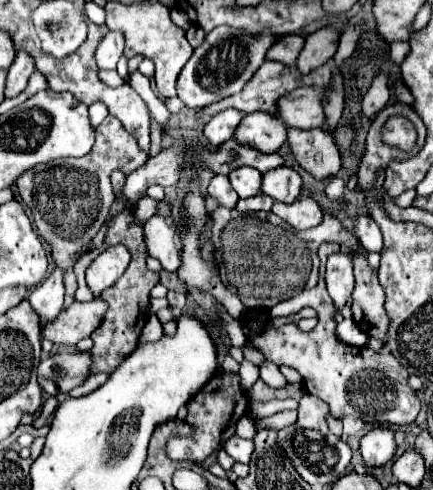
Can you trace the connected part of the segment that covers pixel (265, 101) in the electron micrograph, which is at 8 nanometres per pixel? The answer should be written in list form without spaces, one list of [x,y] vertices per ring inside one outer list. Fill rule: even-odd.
[[[264,61],[264,65],[260,65],[260,69],[256,69],[256,73],[252,75],[252,81],[248,81],[248,85],[244,85],[244,89],[232,97],[226,97],[224,101],[218,101],[216,105],[208,105],[204,109],[198,111],[198,117],[212,117],[224,109],[238,109],[242,113],[254,113],[254,111],[264,111],[264,113],[276,113],[276,101],[278,97],[282,97],[284,93],[290,93],[294,91],[296,87],[302,87],[302,85],[326,85],[330,81],[330,65],[322,65],[318,67],[316,71],[312,71],[310,75],[300,75],[296,67],[288,67],[288,65],[282,65],[282,63],[276,63],[276,61]]]

